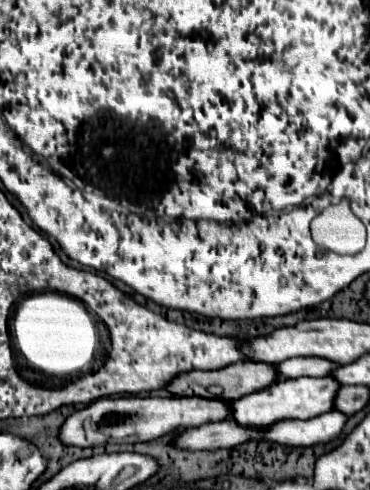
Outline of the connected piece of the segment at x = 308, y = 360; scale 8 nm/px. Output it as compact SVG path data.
M292 357L278 365L278 373L282 379L322 377L322 375L330 375L330 371L338 367L340 367L338 363L332 363L322 357Z

